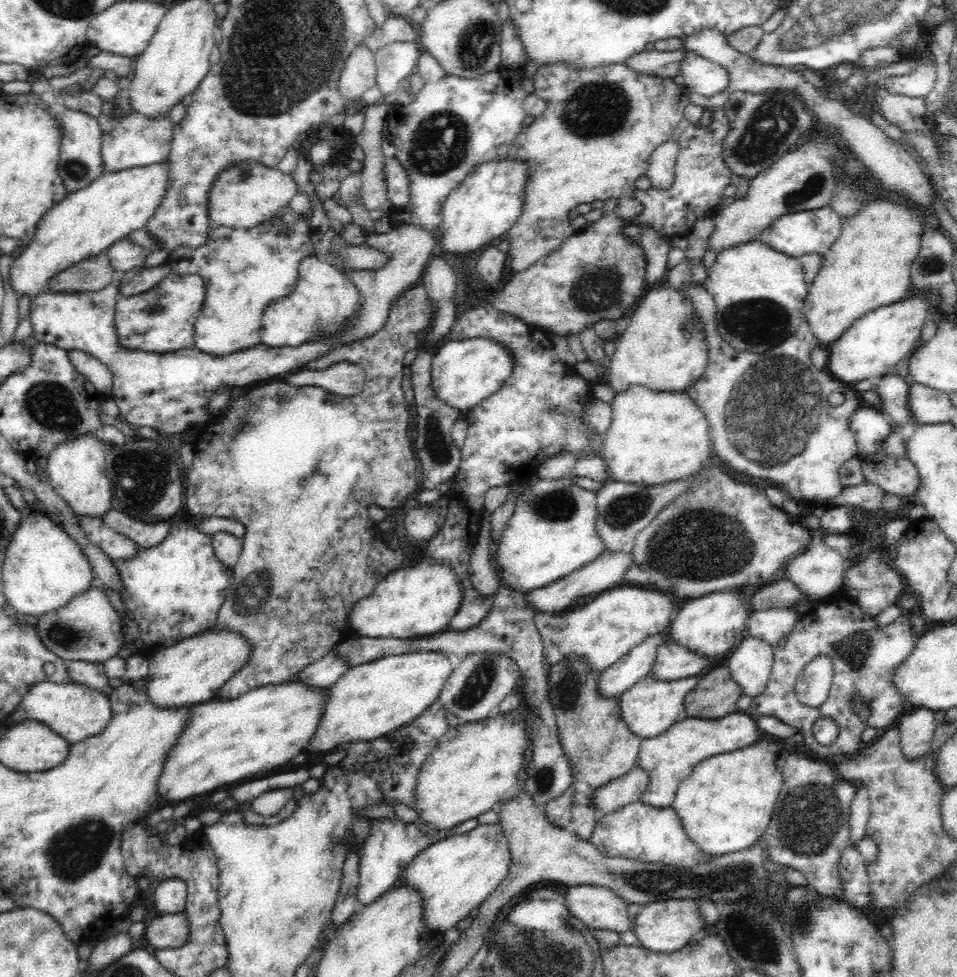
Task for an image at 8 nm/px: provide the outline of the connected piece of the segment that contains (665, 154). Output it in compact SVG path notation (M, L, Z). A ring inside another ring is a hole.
M670 138L654 149L648 160L645 175L650 179L651 186L656 189L667 189L675 181L675 162L679 143Z

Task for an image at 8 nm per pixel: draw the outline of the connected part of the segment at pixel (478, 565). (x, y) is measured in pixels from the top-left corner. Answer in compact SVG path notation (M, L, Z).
M484 510L469 563L470 581L482 596L497 594L499 580L491 566L491 512Z

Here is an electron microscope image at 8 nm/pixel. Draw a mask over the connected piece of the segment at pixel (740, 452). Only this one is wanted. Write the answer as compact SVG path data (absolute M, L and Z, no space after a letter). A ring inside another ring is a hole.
M691 282L686 288L690 301L694 303L694 315L702 321L708 344L708 364L704 374L685 392L698 404L708 419L708 432L713 448L713 455L732 470L744 472L754 478L764 478L780 487L786 496L802 505L814 501L825 501L838 496L844 488L838 469L850 458L858 456L857 438L849 429L849 416L866 403L854 386L843 386L828 370L819 371L812 362L813 351L821 347L821 343L812 332L806 320L798 330L775 348L768 352L752 353L736 350L723 340L716 327L716 301L714 295L703 285ZM832 392L844 394L844 402L839 406L828 403Z

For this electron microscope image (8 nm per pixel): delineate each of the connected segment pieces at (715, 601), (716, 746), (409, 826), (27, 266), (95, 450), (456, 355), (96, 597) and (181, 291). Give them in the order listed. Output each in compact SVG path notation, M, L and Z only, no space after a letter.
M710 592L709 595L684 600L679 603L678 613L664 632L672 640L694 651L714 665L723 663L727 654L746 637L748 608L743 606L736 592Z
M736 710L717 719L683 716L661 735L641 739L637 762L639 767L648 773L649 783L640 796L640 801L656 808L670 807L679 784L692 772L696 764L711 756L751 745L760 738L758 728L752 715Z
M478 819L467 820L452 829L435 830L431 835L423 835L414 823L400 822L400 820L388 820L388 822L375 821L370 828L370 834L366 836L364 844L360 848L359 885L357 899L360 907L374 902L387 890L399 883L402 870L406 864L424 850L429 844L437 840L443 840L447 836L468 833L478 826Z
M162 162L148 166L135 166L134 168L125 168L121 171L105 171L92 184L72 192L53 208L45 213L38 222L34 238L27 244L26 249L10 264L10 288L18 298L23 294L28 294L30 298L46 291L49 280L52 276L61 273L69 266L76 264L91 256L99 255L106 251L116 241L122 241L128 237L130 232L144 228L148 219L160 206L166 190L170 188L170 177L168 176L169 163Z
M80 435L77 439L57 444L42 462L41 470L49 476L53 489L72 507L76 515L103 517L112 509L112 487L106 476L103 441L94 435Z
M488 338L468 340L447 339L444 346L431 356L430 375L436 397L460 410L464 416L481 400L492 396L512 374L514 359L506 347Z
M91 586L70 600L63 608L41 615L36 624L38 636L46 648L64 661L81 660L87 663L103 663L117 655L126 645L119 613L112 608L108 595L101 588Z
M170 272L150 290L129 297L119 296L114 325L120 345L142 352L176 352L194 347L194 323L206 296L205 280L196 274Z

